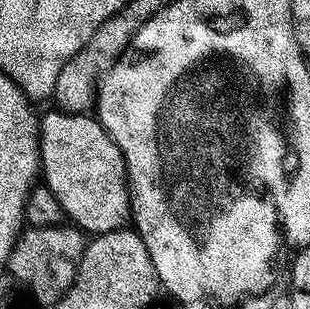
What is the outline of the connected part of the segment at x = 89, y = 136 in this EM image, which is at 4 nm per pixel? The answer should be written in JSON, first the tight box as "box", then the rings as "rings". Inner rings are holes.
{"box":[40,111,131,235],"rings":[[[56,111],[40,118],[41,122],[41,168],[43,183],[55,191],[55,199],[63,206],[66,218],[76,228],[89,235],[110,233],[126,228],[131,217],[131,194],[129,178],[125,176],[125,160],[119,147],[111,139],[96,116],[85,113]]]}

